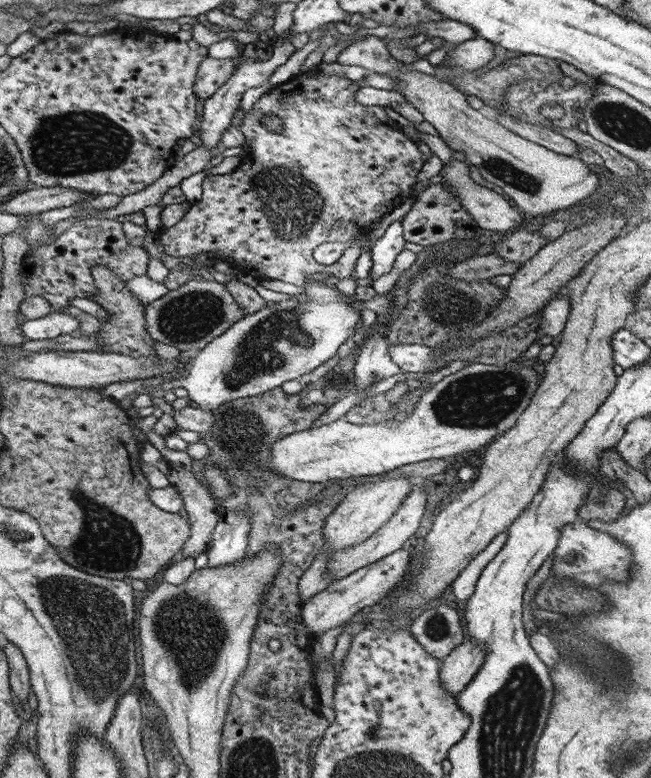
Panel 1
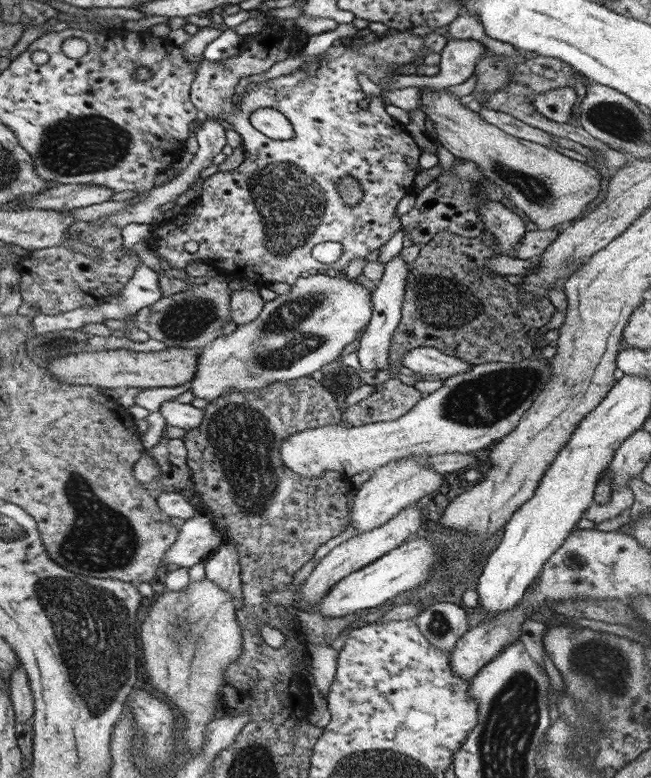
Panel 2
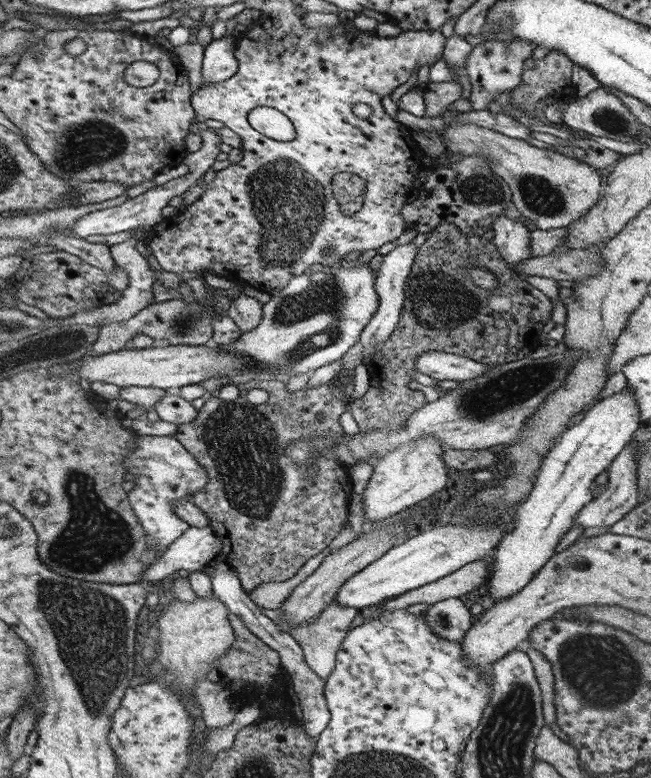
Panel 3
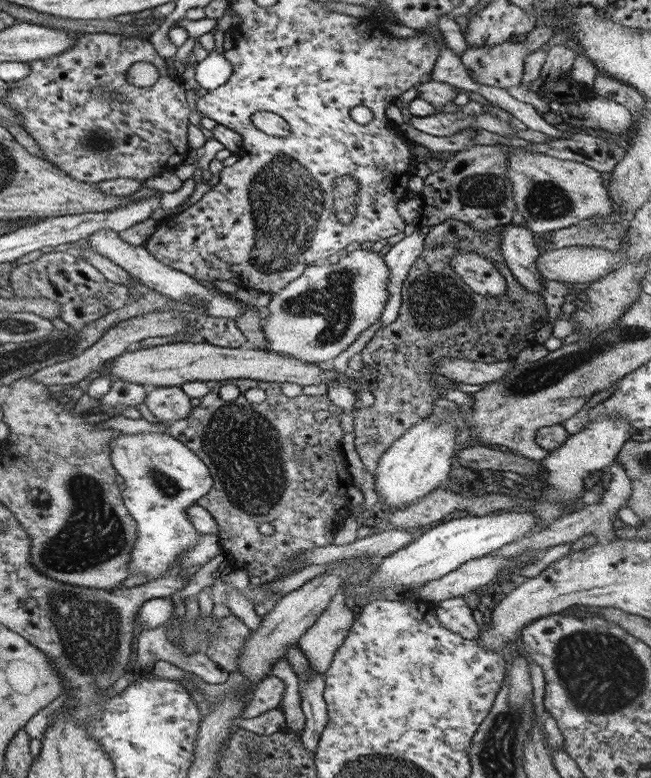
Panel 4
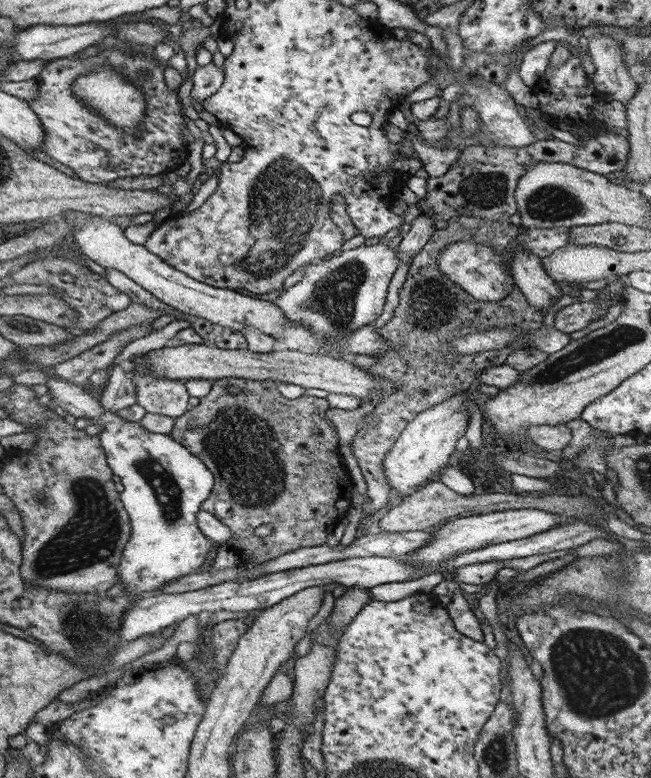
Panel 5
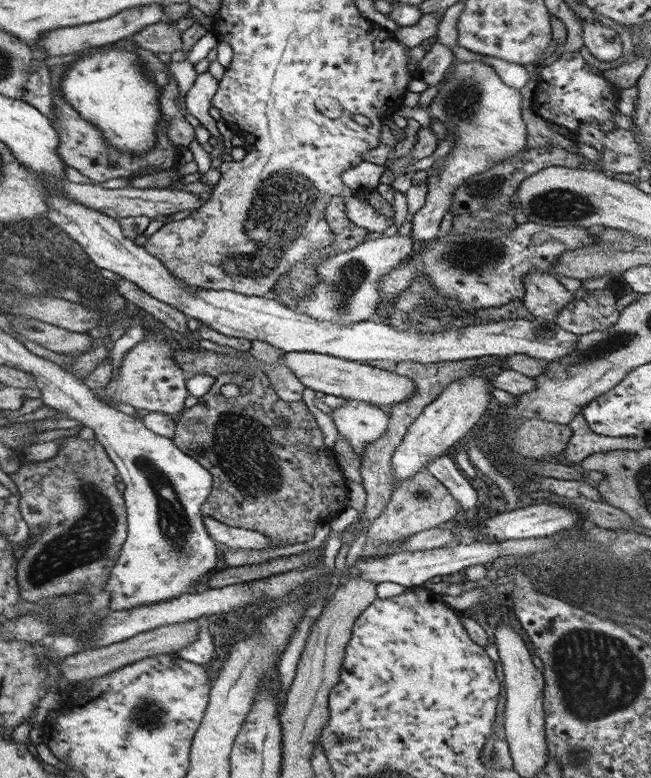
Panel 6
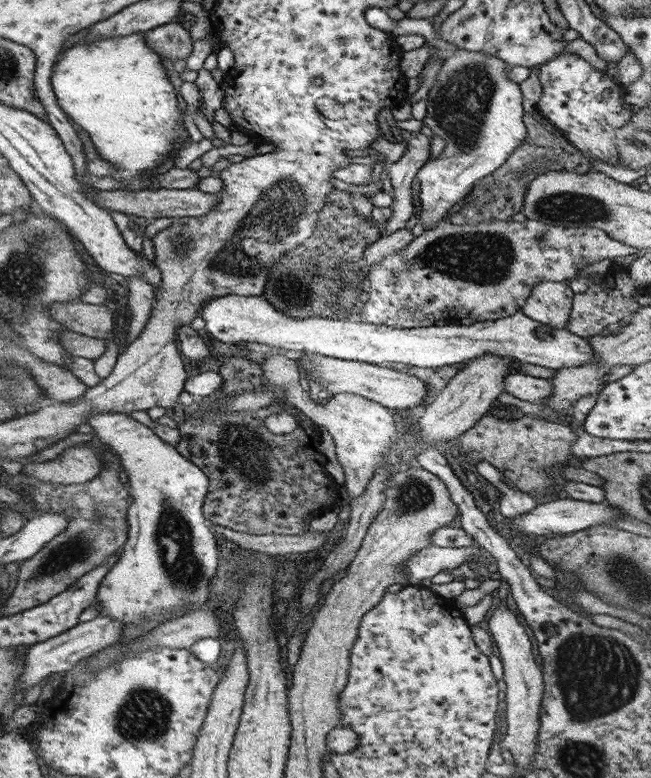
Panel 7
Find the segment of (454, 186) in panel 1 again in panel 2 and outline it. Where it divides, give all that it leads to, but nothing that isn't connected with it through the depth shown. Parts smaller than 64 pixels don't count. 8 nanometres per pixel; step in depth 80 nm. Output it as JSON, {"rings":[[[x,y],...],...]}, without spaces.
{"rings":[[[485,201],[476,211],[483,228],[494,236],[498,254],[515,258],[512,252],[525,232],[524,217],[502,201]]]}

